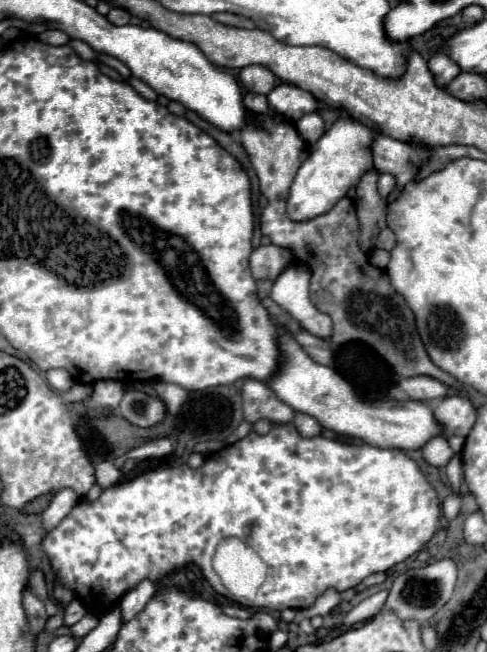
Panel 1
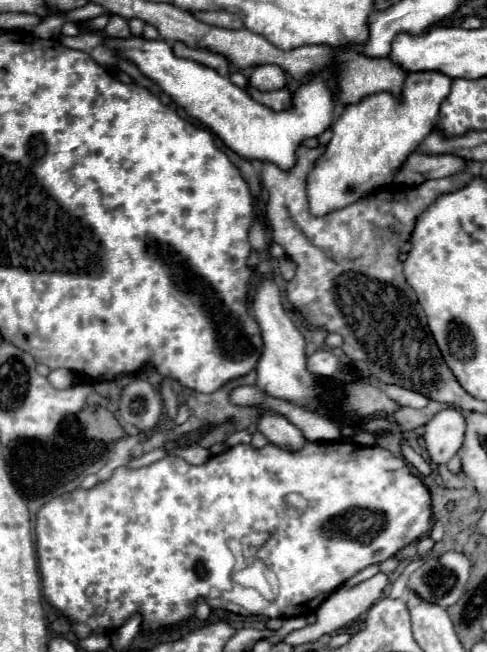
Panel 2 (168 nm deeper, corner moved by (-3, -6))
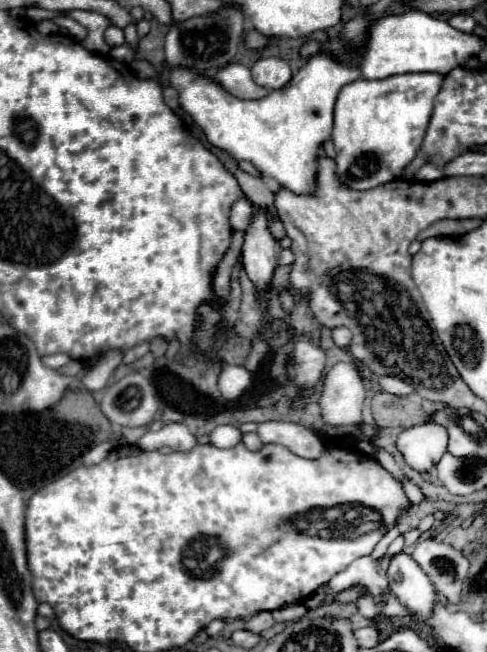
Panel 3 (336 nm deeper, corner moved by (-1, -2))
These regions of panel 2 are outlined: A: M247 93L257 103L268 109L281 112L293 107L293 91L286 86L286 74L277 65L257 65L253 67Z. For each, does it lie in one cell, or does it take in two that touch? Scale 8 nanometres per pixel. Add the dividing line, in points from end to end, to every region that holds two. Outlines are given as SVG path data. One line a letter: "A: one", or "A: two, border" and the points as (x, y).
A: two, border (249, 86), (264, 91), (284, 88)

